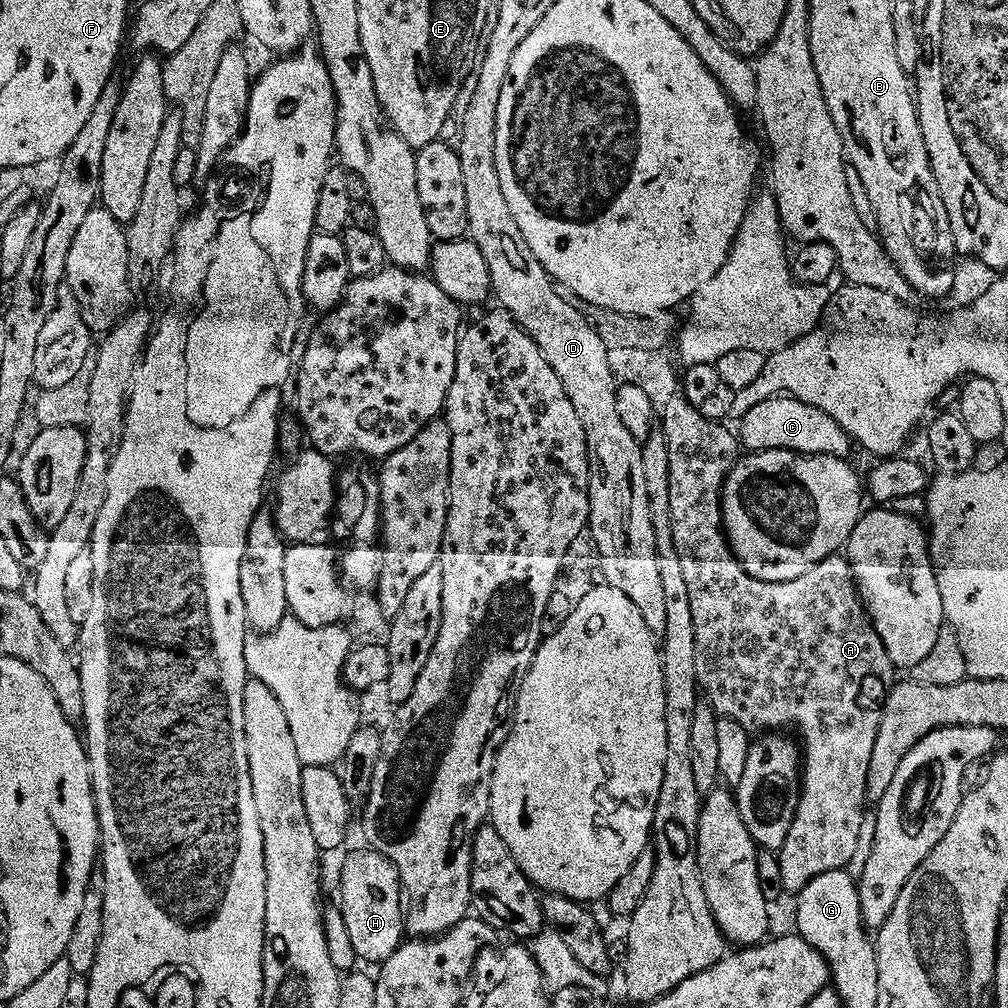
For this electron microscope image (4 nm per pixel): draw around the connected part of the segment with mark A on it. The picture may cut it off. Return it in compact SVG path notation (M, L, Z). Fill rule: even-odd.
M677 395L660 414L660 430L668 439L670 450L670 522L674 526L674 546L678 550L678 558L682 558L682 574L686 578L686 590L690 590L690 610L694 614L694 654L698 662L698 682L701 693L718 717L732 720L739 728L745 728L750 734L797 728L801 738L804 739L803 747L806 751L802 756L800 809L797 810L794 826L790 826L790 834L778 853L780 880L784 883L786 891L798 894L807 884L814 882L814 878L827 872L847 869L848 863L855 858L856 851L860 848L860 835L864 832L864 807L869 807L870 804L868 799L870 758L874 754L874 742L878 742L878 730L884 717L884 702L890 689L897 683L898 669L893 664L890 654L886 654L886 646L882 646L882 638L878 638L872 621L868 618L868 611L864 609L864 601L860 599L856 579L852 573L852 563L847 555L826 557L806 574L802 574L802 578L794 578L794 582L762 582L746 574L746 570L736 559L724 531L724 483L728 481L728 475L742 455L742 445L733 429L731 431L716 422L711 422L702 413L704 412L699 407L689 403L683 396Z

